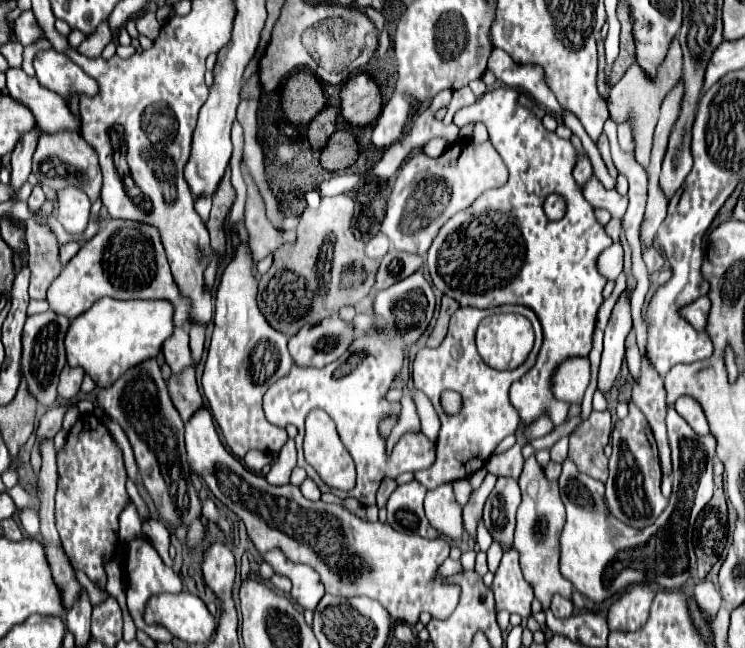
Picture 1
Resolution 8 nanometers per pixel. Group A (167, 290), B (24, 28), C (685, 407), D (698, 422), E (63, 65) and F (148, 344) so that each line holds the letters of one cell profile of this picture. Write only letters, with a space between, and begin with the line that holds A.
A
B
C D
E
F

